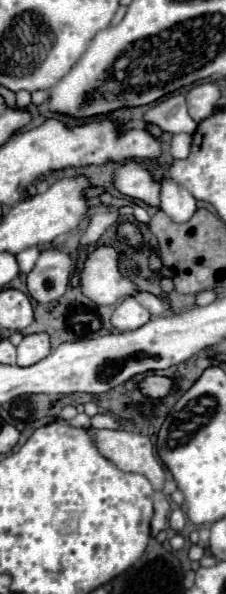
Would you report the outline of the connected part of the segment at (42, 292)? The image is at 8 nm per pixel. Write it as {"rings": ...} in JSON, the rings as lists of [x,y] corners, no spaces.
{"rings":[[[44,249],[34,265],[34,269],[26,275],[26,285],[30,295],[38,303],[54,303],[66,291],[70,277],[74,273],[76,261],[72,255],[60,249]]]}

